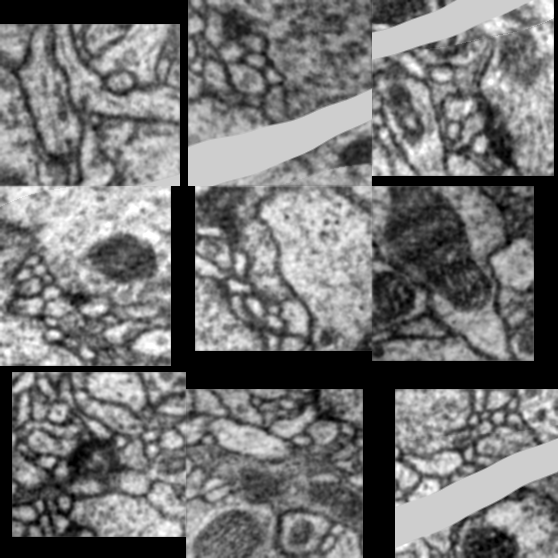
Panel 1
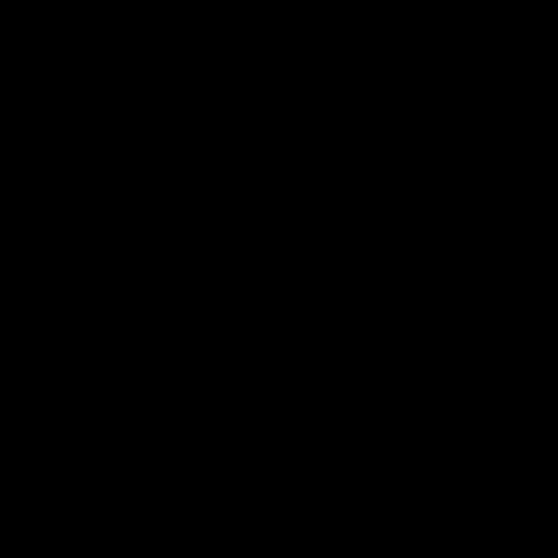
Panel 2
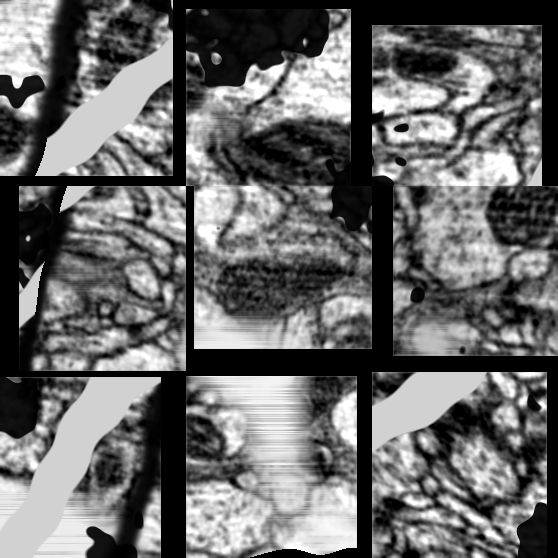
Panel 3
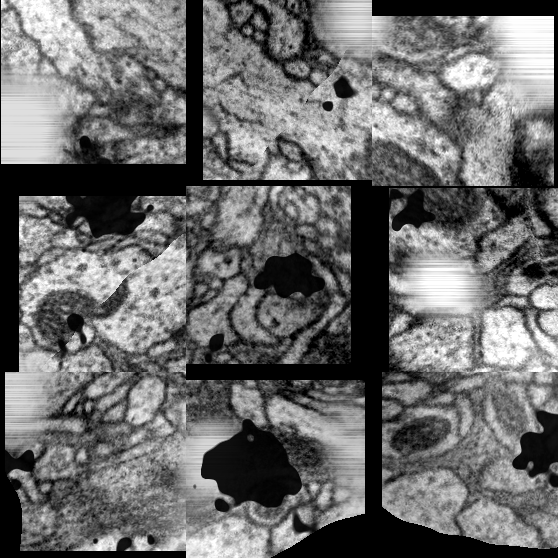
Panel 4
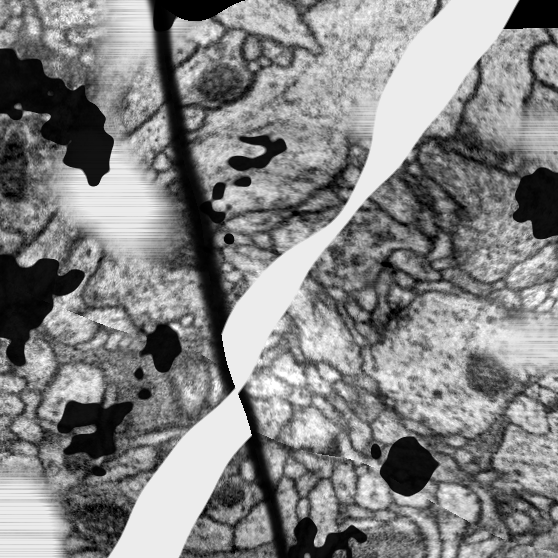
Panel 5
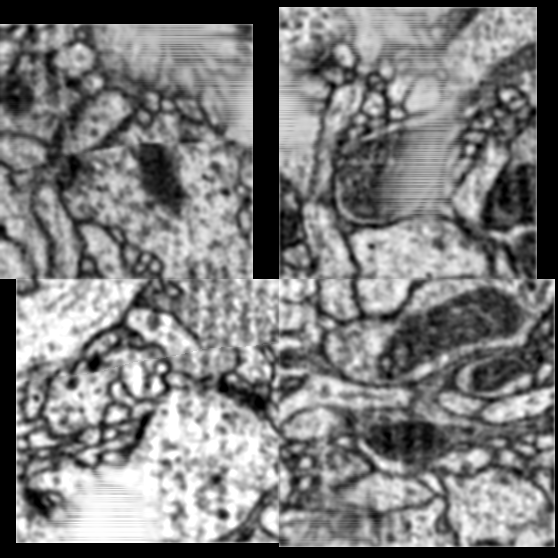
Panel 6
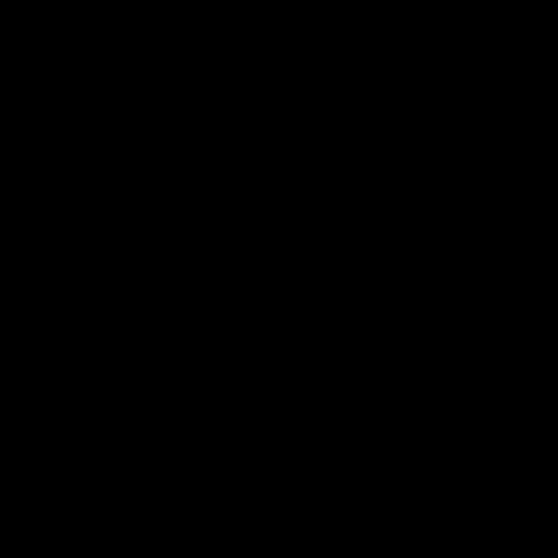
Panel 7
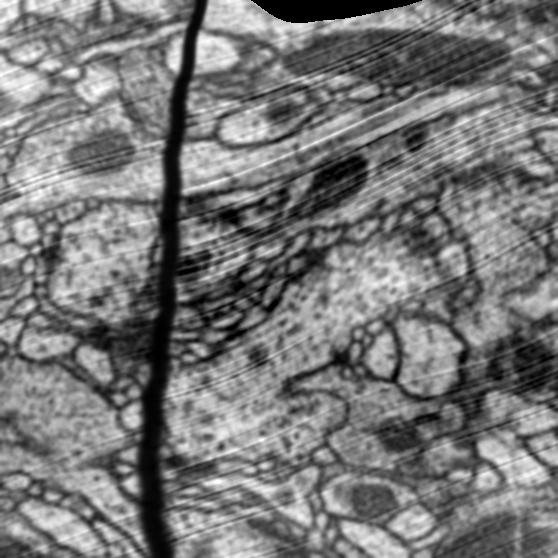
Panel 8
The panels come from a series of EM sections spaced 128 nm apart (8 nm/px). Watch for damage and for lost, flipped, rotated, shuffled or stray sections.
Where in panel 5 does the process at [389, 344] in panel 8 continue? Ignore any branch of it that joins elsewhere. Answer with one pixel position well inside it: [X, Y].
[67, 321]

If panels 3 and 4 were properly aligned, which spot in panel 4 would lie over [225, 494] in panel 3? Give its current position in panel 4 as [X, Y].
[392, 485]

